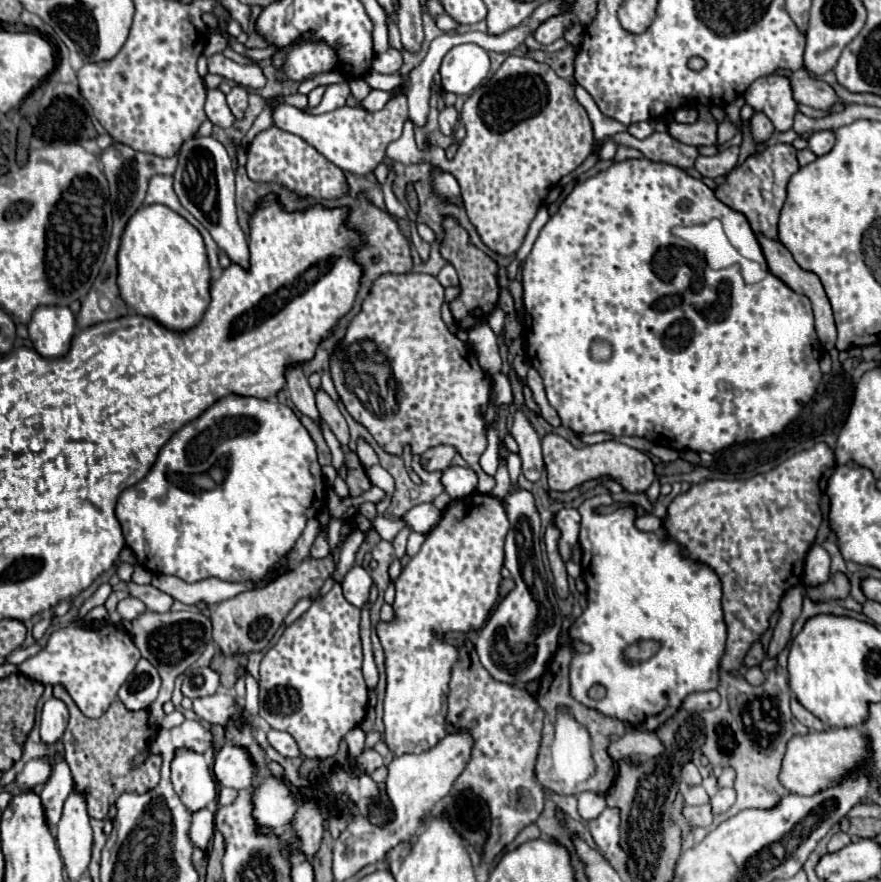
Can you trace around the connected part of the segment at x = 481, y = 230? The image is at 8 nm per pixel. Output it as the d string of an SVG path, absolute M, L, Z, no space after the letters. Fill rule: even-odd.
M509 55L497 73L469 95L461 111L461 123L465 125L467 135L461 141L455 159L449 161L447 171L461 185L467 217L481 241L497 255L515 255L549 191L563 175L575 171L591 155L593 125L585 109L577 103L567 79L557 77L545 63L515 55Z

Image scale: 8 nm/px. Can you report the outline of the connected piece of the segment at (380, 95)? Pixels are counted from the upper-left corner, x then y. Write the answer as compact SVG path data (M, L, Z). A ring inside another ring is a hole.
M403 83L401 87L397 89L393 89L391 91L379 91L376 89L372 89L369 95L360 102L360 104L369 111L378 111L385 107L386 103L391 98L391 95L398 91L399 89L403 89L403 87L407 87L407 83Z

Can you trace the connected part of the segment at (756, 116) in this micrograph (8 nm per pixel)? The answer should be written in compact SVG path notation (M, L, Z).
M753 111L749 125L751 125L751 135L755 141L767 141L769 135L773 133L773 123L761 111Z

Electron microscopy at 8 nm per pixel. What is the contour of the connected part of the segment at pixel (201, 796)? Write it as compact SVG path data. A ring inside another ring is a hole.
M177 751L171 765L171 781L175 793L189 813L205 809L217 799L217 785L207 759L199 753Z

